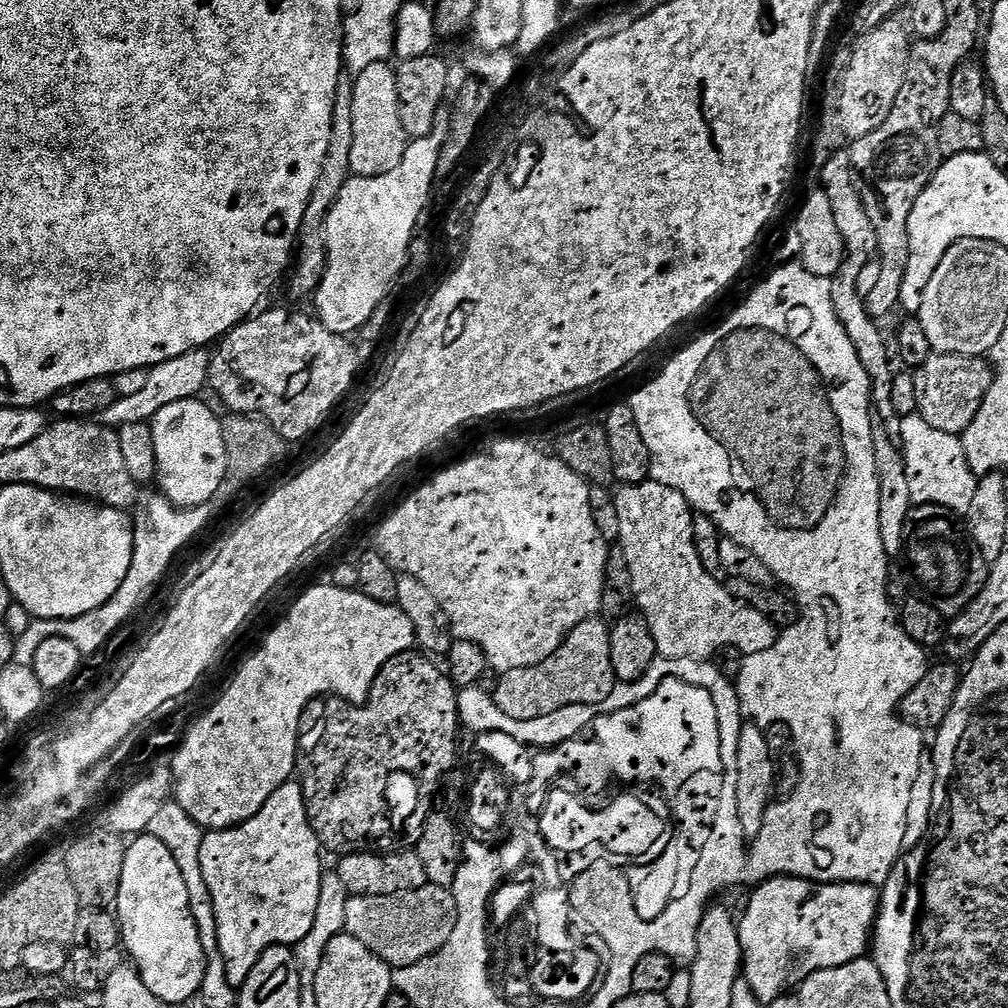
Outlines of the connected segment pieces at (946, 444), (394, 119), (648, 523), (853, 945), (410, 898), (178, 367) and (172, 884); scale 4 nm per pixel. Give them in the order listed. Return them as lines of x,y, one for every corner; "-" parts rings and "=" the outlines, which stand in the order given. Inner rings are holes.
912,418
906,424
906,448
907,446
909,498
913,505
946,508
953,513
964,512
968,507
969,509
973,507
978,496
978,488
976,492
978,476
968,465
964,441
959,435
934,430
930,422
=
391,63
367,66
354,76
352,106
348,113
352,119
352,141
346,157
352,176
390,174
402,162
410,137
404,133
400,121
400,103
396,89
396,68
=
645,482
619,489
616,496
616,524
620,527
619,555
629,570
630,591
636,599
639,615
648,623
656,651
665,660
704,662
723,648
737,648
744,656
753,656
772,648
778,635
777,625
758,610
735,600
717,577
711,576
698,558
692,529
693,509
678,490
665,484
=
771,876
769,880
755,885
751,892
748,909
744,917
739,917
738,927
742,972
757,996
775,997
781,990
801,984
815,972
846,966
861,959
867,953
864,952
867,948
869,951
870,937
878,915
878,892
873,885
817,884
815,880
799,880
797,876
=
425,884
422,888
406,890
389,896
354,896
345,902
345,926
347,935
358,938
379,960
385,960
393,969
405,968
427,956
433,956
454,930
456,920
455,900
448,888
=
195,348
186,354
178,354
178,358
170,358
166,362
147,369
146,386
138,390
138,394
117,396
112,405
107,406
98,415
99,423
105,428
119,430
127,424
142,424
151,421
162,406
170,406
170,402
182,402
201,395
200,391
208,388
208,371
212,361
212,352
208,348
=
140,834
124,849
122,874
114,901
114,915
120,927
120,939
125,953
132,955
131,963
139,972
146,990
164,1005
184,1004
195,997
203,986
206,973
204,948
200,945
200,932
184,909
184,876
176,865
177,857
160,841
159,835

